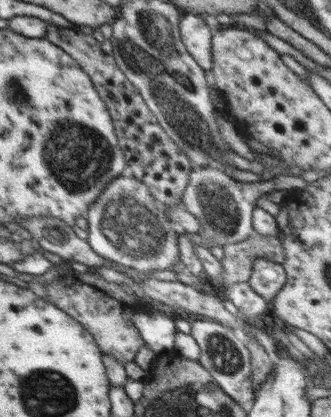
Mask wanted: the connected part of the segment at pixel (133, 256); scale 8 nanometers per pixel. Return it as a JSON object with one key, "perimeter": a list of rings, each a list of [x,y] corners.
{"perimeter":[[[120,175],[109,183],[102,191],[102,195],[95,200],[90,210],[85,215],[88,220],[88,244],[95,253],[101,257],[116,262],[120,265],[131,267],[143,273],[163,271],[171,269],[176,261],[180,259],[180,249],[177,247],[175,236],[179,230],[175,224],[166,216],[166,205],[159,203],[149,191],[147,185],[136,177],[125,177]]]}

